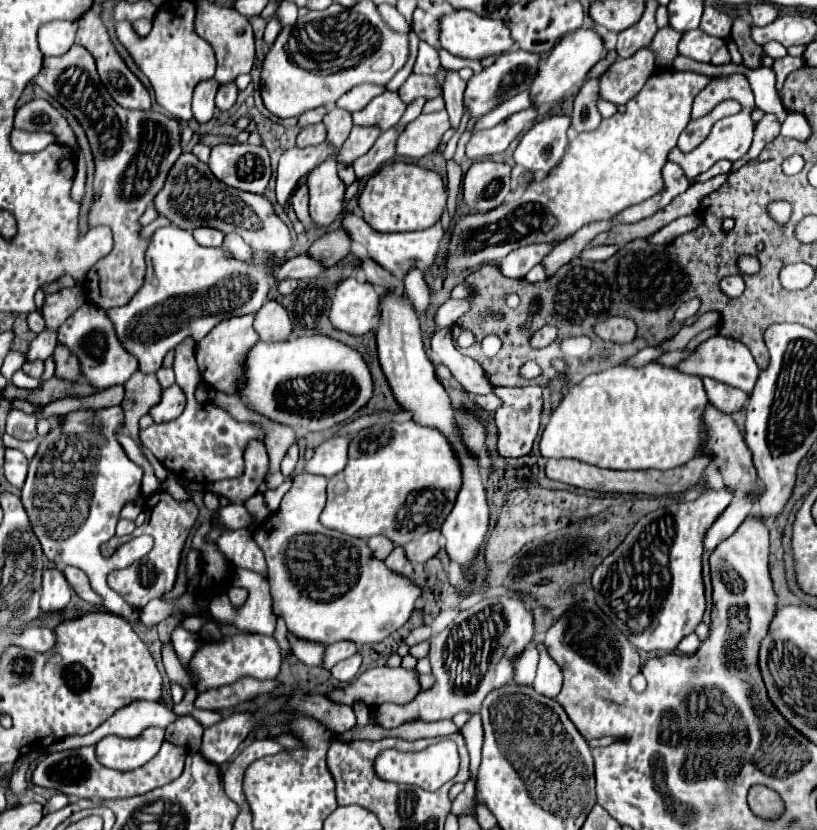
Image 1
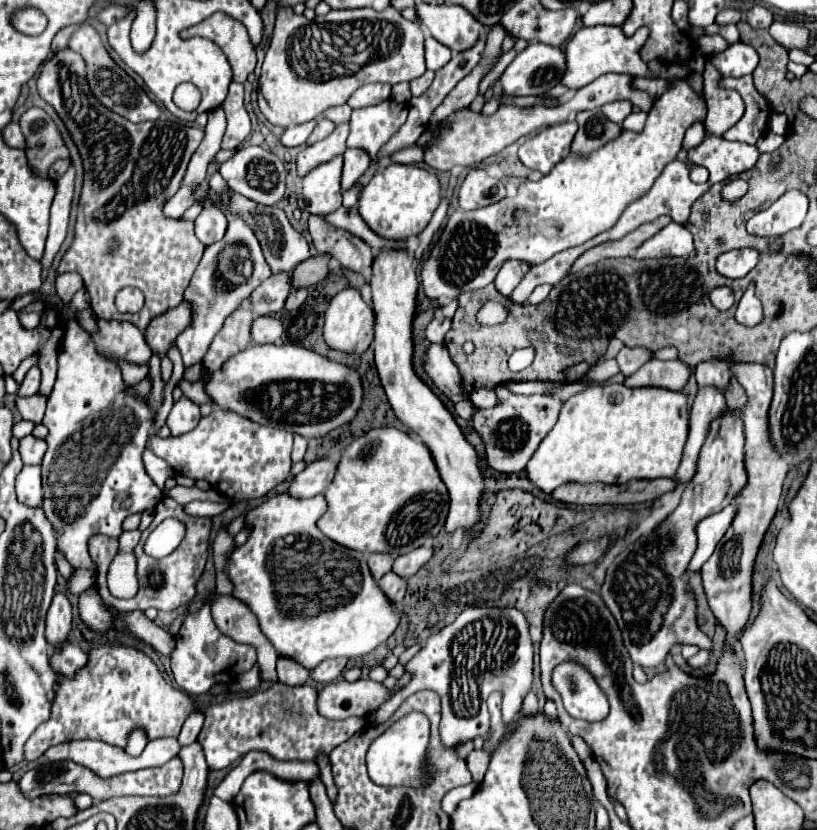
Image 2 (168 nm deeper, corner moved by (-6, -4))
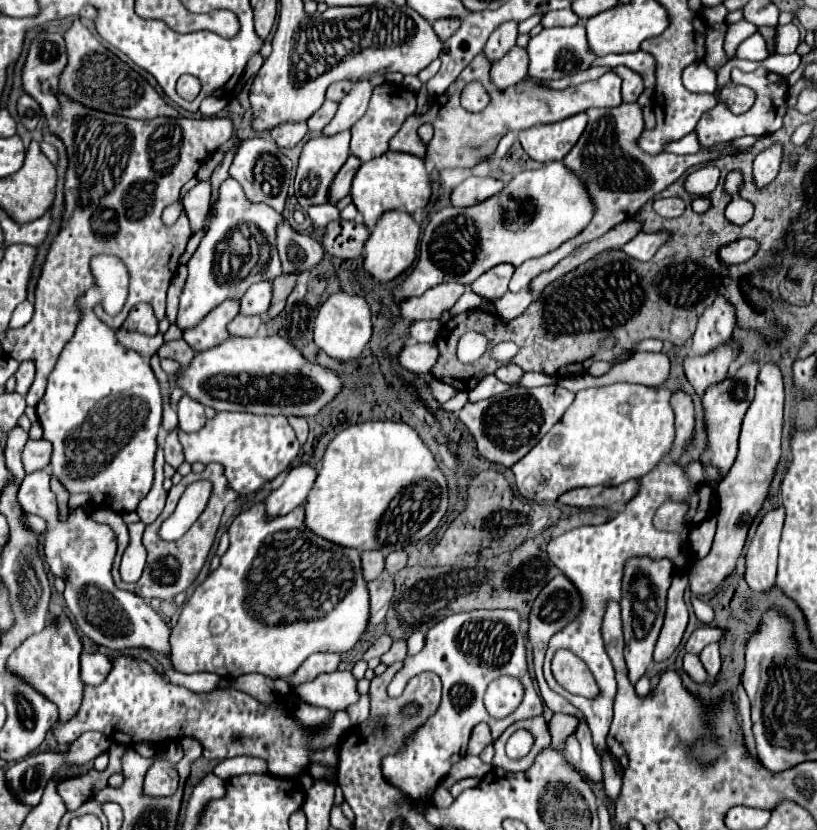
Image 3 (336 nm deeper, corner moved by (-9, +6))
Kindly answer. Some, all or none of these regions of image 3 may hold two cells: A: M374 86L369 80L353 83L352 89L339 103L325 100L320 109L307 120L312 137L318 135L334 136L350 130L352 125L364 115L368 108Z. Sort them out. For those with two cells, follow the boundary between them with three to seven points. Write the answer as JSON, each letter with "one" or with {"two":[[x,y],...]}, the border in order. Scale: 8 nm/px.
{"A":{"two":[[339,104],[331,119],[323,127],[321,134]]}}

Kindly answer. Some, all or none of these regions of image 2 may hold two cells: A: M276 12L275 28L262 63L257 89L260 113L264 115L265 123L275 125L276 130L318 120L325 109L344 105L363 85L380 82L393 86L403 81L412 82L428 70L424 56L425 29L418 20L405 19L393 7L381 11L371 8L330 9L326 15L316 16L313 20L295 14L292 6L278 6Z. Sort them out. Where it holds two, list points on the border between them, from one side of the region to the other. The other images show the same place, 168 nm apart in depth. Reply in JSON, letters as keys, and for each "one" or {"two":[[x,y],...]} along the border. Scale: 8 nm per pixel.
{"A":"one"}

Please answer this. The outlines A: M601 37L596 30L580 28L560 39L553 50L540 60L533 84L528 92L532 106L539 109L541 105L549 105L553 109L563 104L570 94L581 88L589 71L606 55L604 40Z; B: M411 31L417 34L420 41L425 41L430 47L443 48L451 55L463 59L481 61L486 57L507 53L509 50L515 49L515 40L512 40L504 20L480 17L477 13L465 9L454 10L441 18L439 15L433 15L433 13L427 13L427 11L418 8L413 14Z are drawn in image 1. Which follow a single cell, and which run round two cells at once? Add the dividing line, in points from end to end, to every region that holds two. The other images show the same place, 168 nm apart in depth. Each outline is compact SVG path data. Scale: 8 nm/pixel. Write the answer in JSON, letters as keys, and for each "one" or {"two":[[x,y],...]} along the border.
{"A":"one","B":{"two":[[442,18],[439,22],[440,47]]}}

